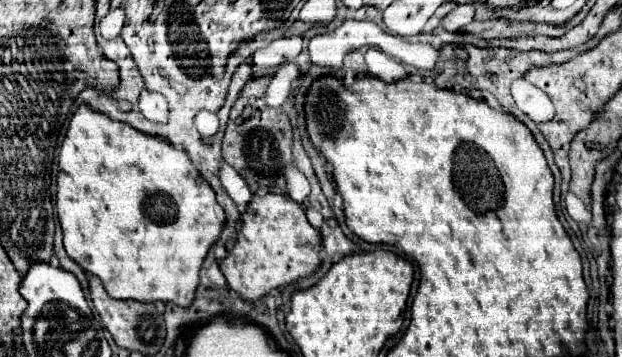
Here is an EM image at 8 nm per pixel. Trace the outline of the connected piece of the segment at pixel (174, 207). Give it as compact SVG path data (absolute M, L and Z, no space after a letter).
M83 104L69 122L69 130L67 130L65 142L61 146L61 154L59 154L59 168L61 170L57 176L57 214L59 214L61 228L63 228L63 244L65 244L69 258L73 258L73 262L77 262L85 272L101 278L105 290L117 300L165 302L165 304L173 302L181 308L189 308L195 300L195 290L199 286L199 270L203 266L203 260L205 260L209 248L219 240L221 230L225 226L225 212L217 204L215 192L209 186L209 182L205 178L199 178L199 172L193 166L191 158L183 150L177 150L169 142L163 142L163 138L143 134L143 132L131 128L129 124L115 122L115 120L107 118L105 114L95 112Z

